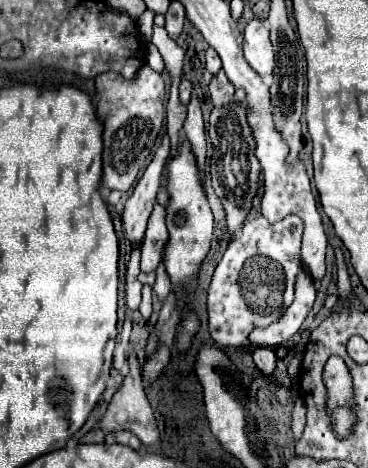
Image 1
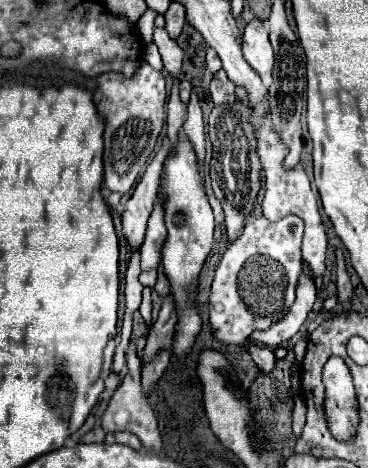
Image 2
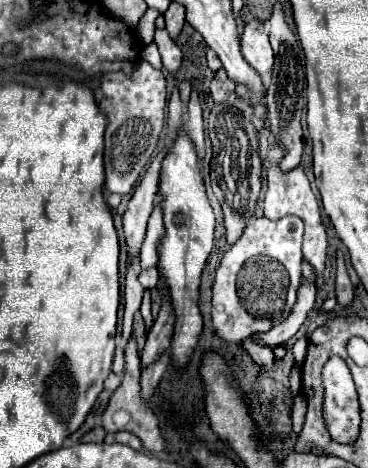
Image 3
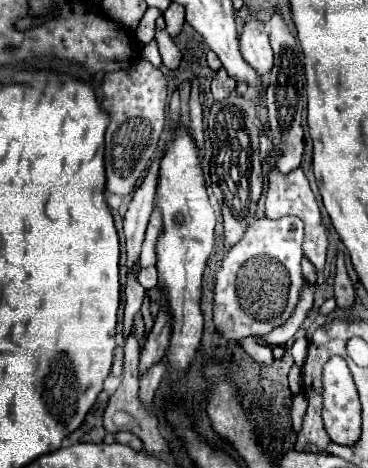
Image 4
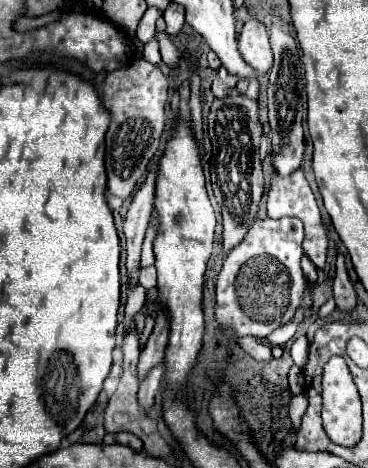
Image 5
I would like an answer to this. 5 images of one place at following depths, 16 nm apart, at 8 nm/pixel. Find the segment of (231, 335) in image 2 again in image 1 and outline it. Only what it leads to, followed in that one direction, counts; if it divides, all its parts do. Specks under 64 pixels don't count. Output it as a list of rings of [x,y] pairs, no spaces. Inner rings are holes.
[[[258,216],[244,224],[244,228],[238,232],[224,252],[222,260],[218,262],[210,290],[208,290],[208,320],[210,320],[210,334],[216,342],[222,346],[244,346],[248,340],[248,334],[254,328],[266,328],[272,322],[280,320],[284,316],[284,310],[294,302],[294,286],[296,276],[302,272],[302,260],[300,260],[300,236],[302,236],[302,220],[298,216],[286,216],[284,220],[272,224],[264,220],[264,216]]]

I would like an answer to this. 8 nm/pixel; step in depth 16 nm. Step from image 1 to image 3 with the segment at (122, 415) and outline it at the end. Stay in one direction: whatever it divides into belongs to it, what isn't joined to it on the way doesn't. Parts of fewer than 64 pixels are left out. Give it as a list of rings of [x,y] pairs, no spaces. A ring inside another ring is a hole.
[[[130,336],[130,340],[128,340],[126,350],[124,350],[124,356],[126,356],[124,376],[122,376],[122,382],[120,382],[118,390],[110,398],[108,408],[104,410],[102,426],[104,426],[106,432],[128,430],[128,432],[136,434],[142,440],[144,450],[148,450],[148,452],[166,450],[166,442],[164,442],[164,438],[160,436],[160,430],[158,430],[158,418],[152,414],[152,410],[140,398],[140,356],[138,356],[138,344],[136,344],[136,338],[134,336]]]

